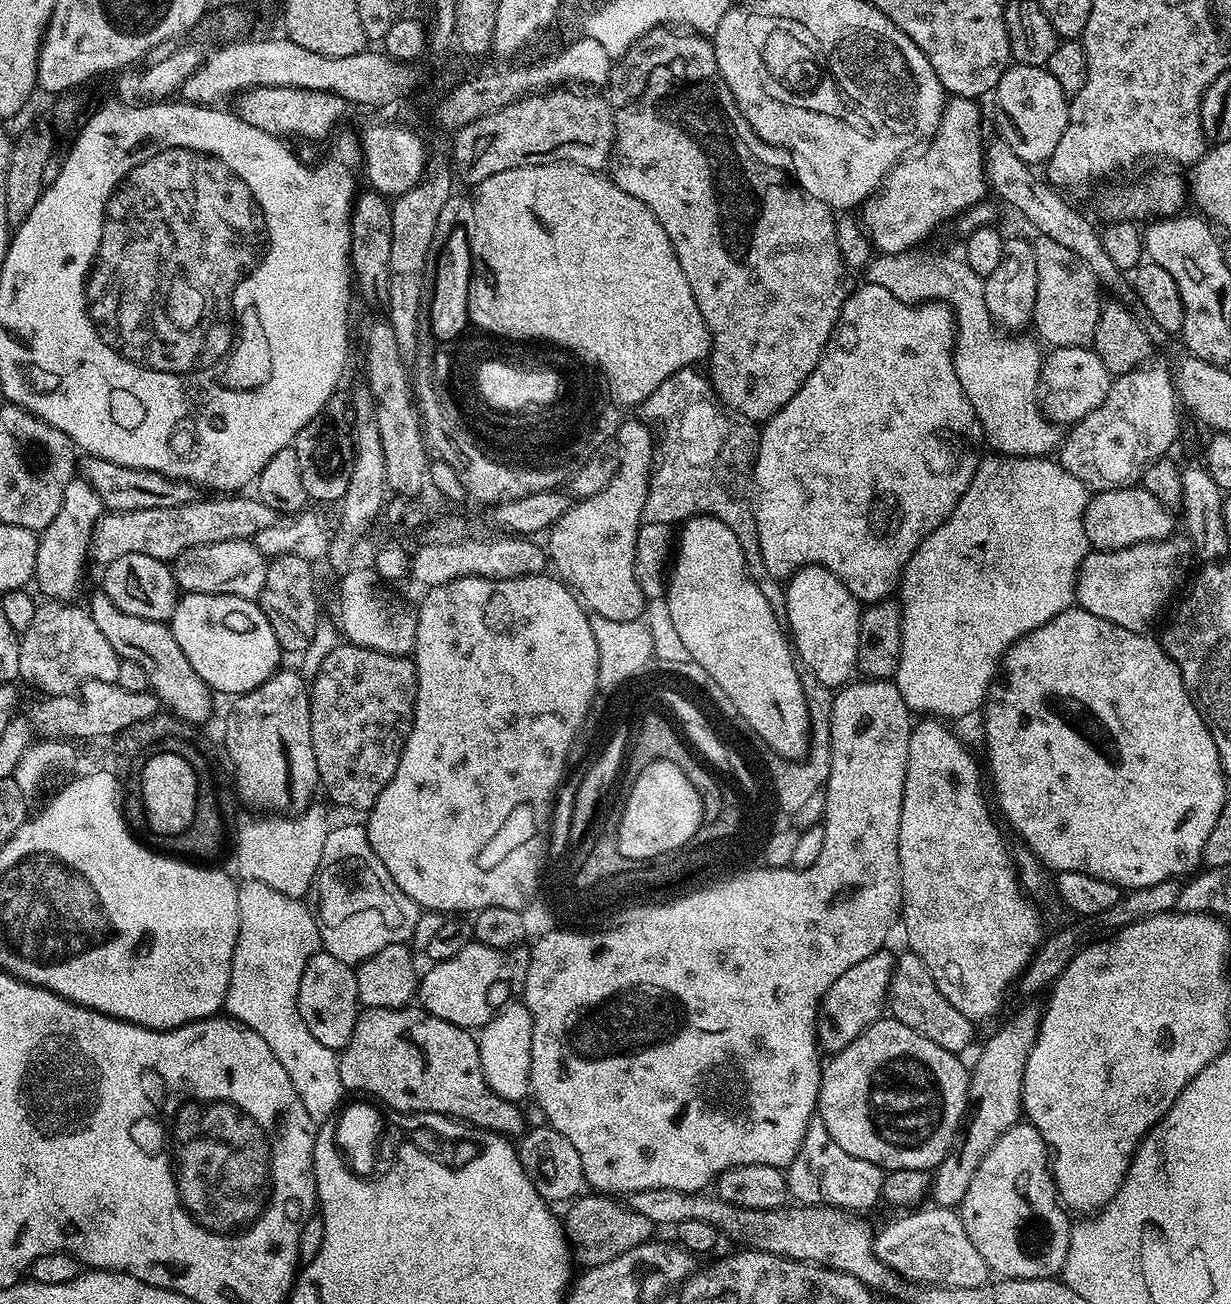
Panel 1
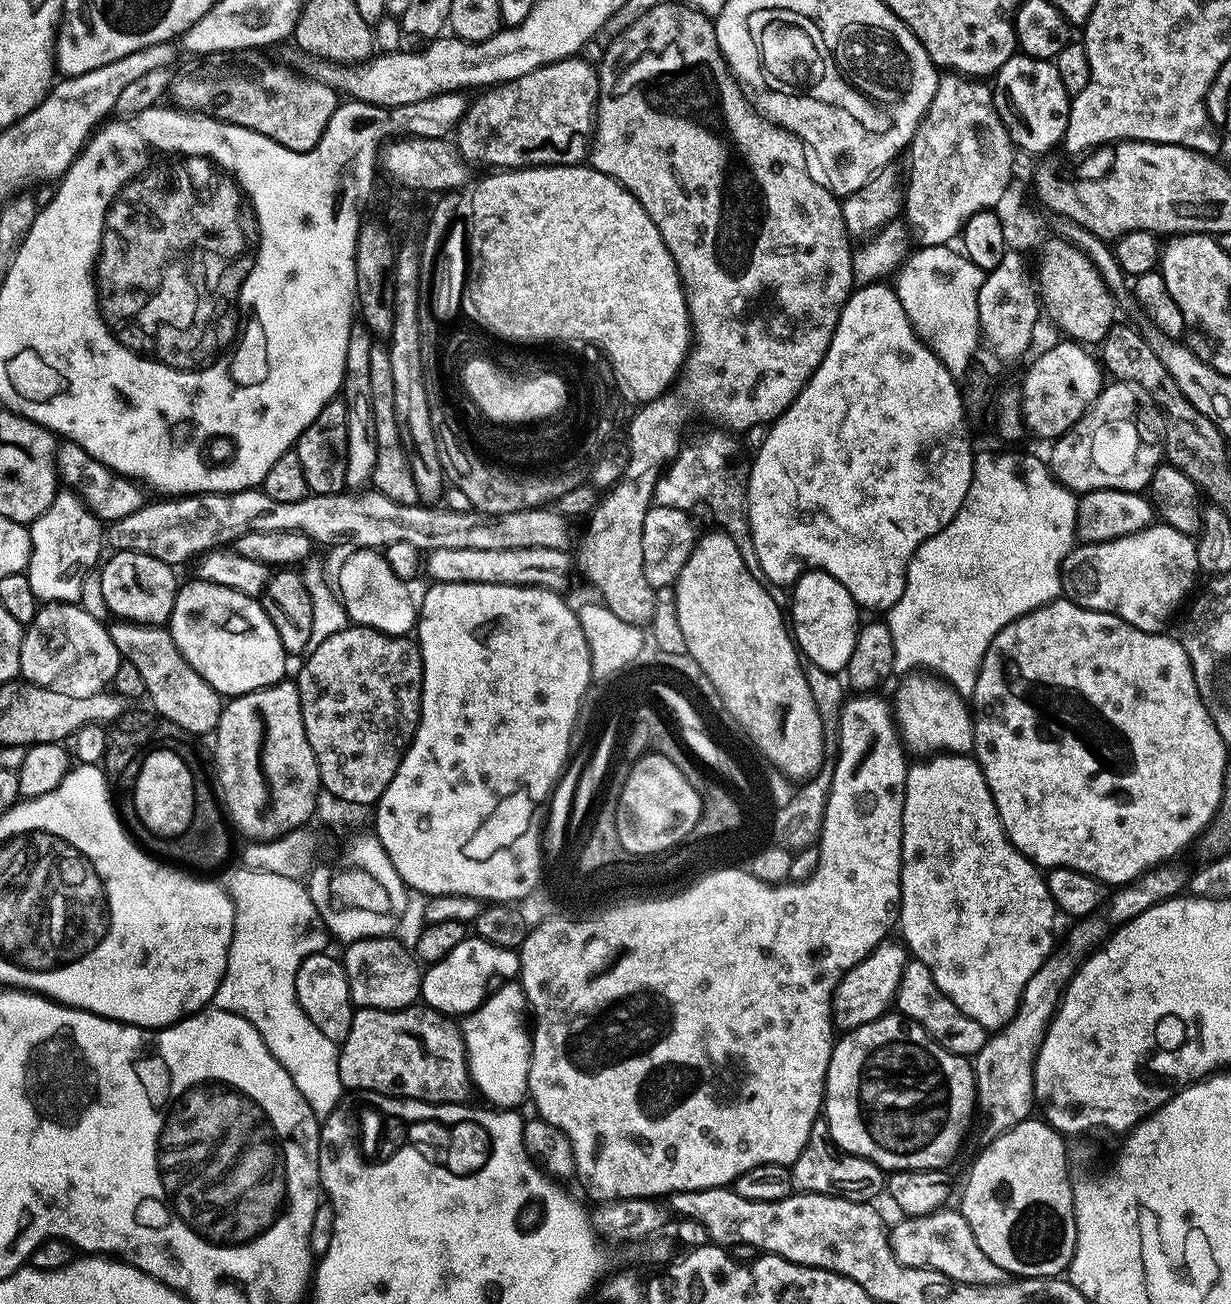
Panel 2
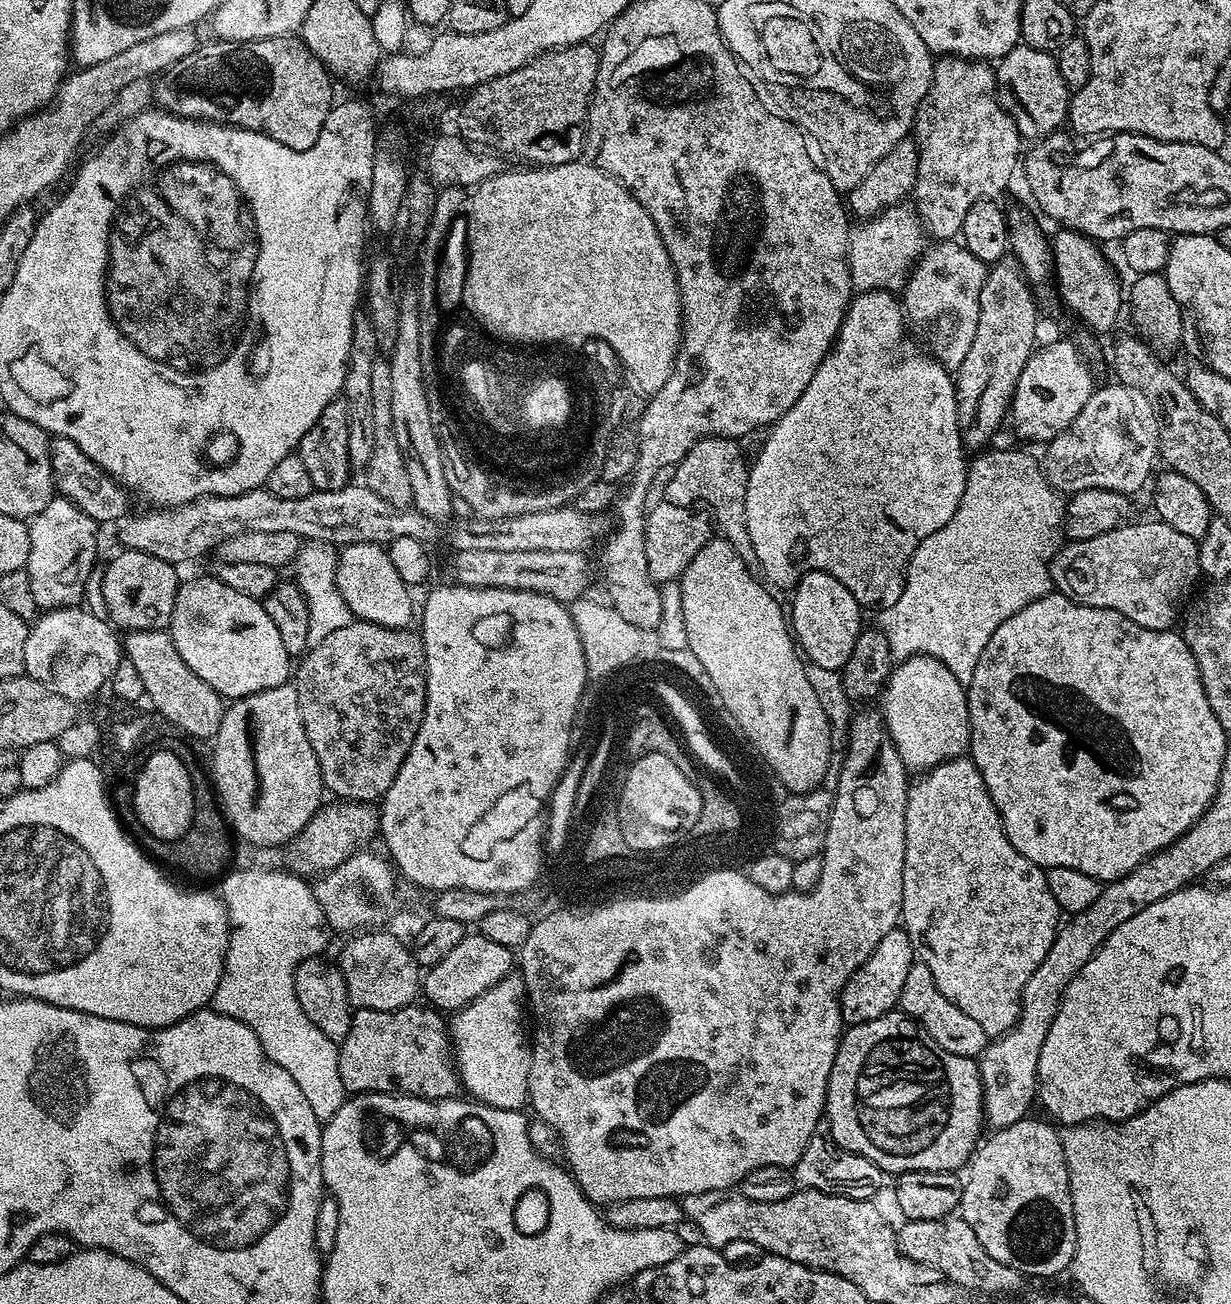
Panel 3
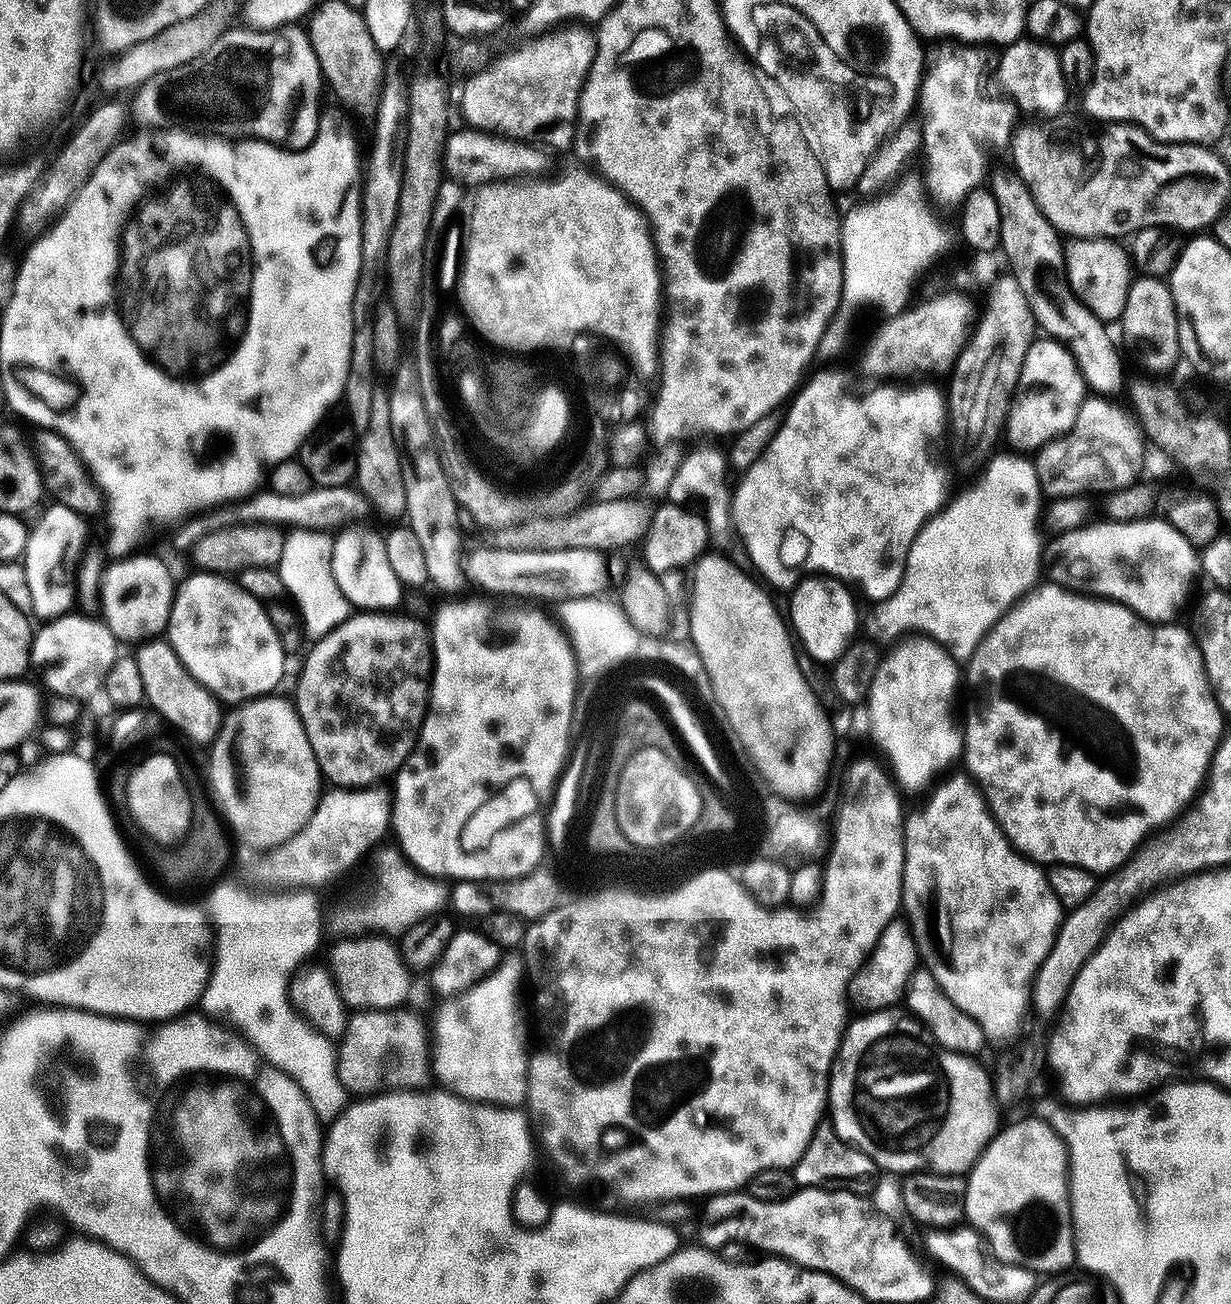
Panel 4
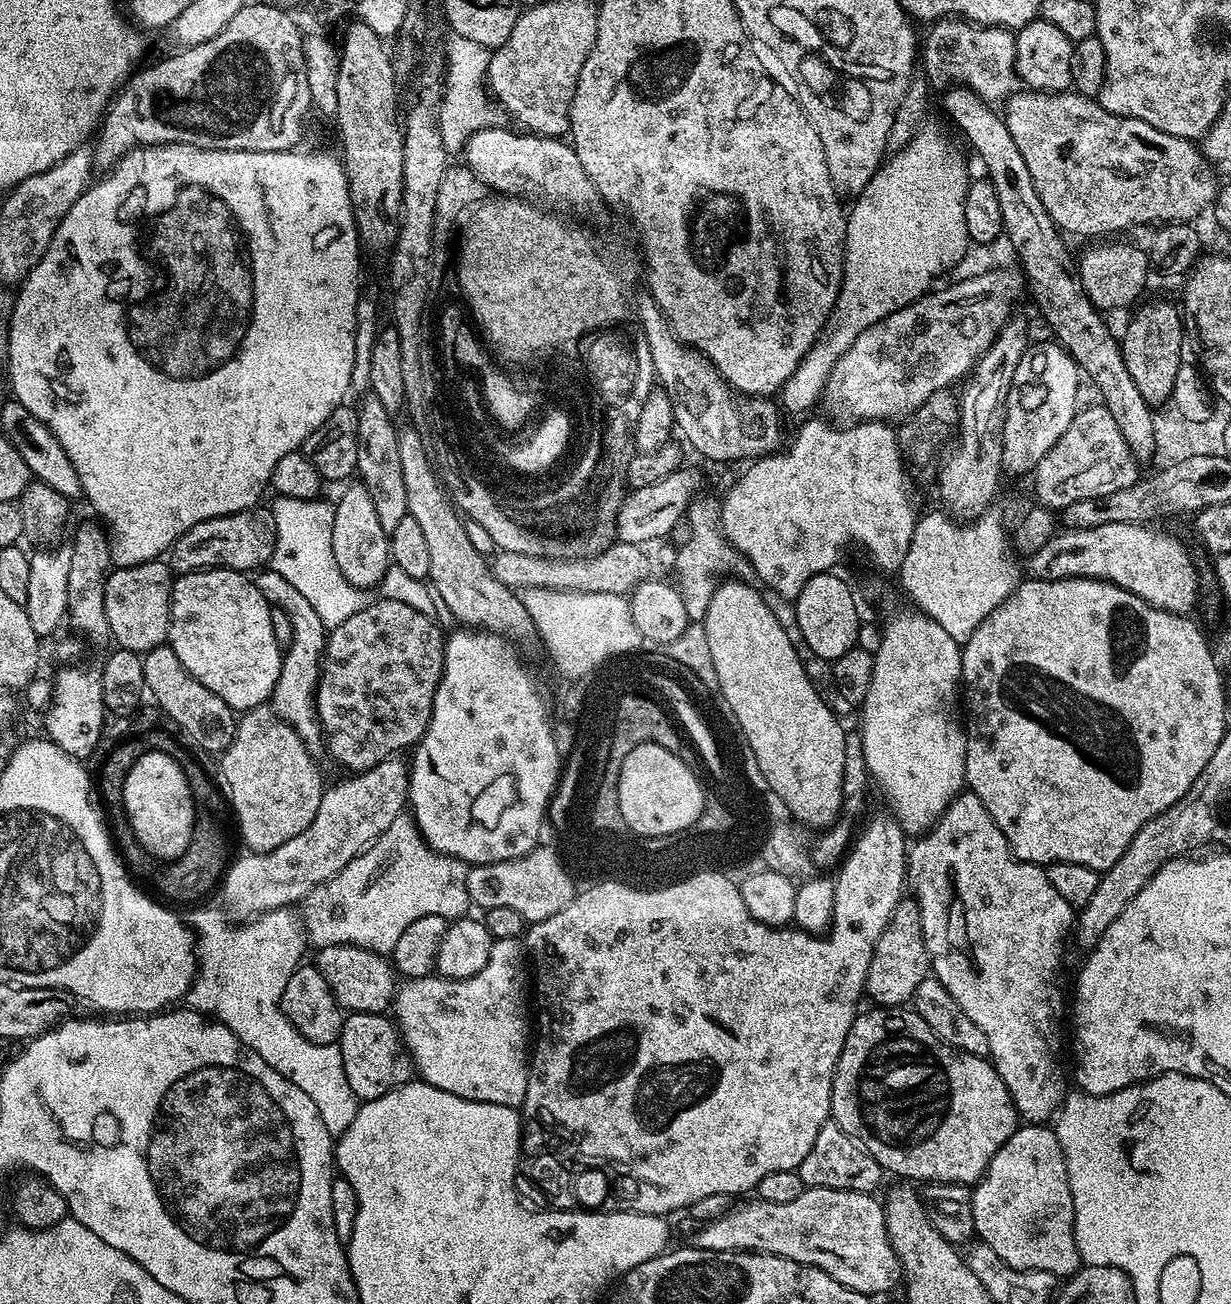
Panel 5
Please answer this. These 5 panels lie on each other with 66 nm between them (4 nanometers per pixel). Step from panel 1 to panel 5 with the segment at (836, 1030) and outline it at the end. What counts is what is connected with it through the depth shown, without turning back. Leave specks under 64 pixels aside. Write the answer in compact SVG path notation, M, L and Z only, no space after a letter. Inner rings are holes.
M901 899L886 930L882 930L874 946L874 958L870 958L870 970L864 983L867 999L872 999L873 1005L886 1008L907 1005L918 990L918 982L922 982L929 974L930 961L922 934L922 914L915 899Z

